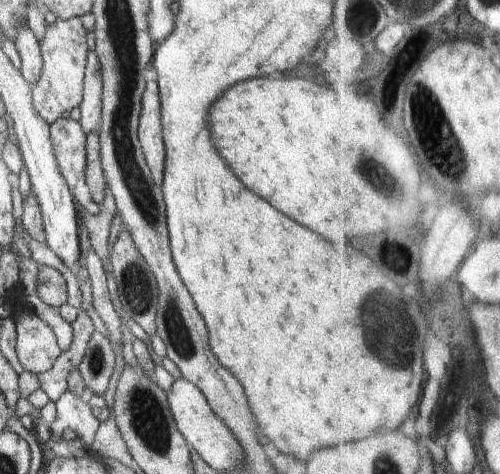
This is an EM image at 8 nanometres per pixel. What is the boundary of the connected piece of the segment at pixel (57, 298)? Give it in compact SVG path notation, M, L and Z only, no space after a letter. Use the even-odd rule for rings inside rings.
M51 266L39 267L38 277L36 277L36 293L46 305L54 309L68 304L66 280L58 270Z

